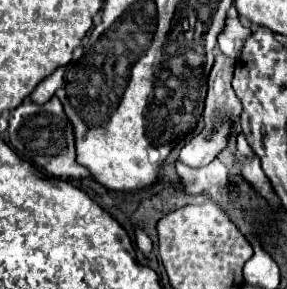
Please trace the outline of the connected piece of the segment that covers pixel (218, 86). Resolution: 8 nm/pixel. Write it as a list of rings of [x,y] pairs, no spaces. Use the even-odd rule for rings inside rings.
[[[224,53],[216,55],[216,63],[208,75],[208,95],[206,95],[206,105],[204,105],[204,113],[202,113],[204,129],[180,149],[180,161],[190,165],[190,167],[208,165],[210,161],[214,161],[220,155],[220,151],[228,143],[228,137],[230,137],[234,123],[238,121],[238,117],[242,113],[242,103],[238,101],[238,97],[230,85],[232,75],[234,75],[234,65],[236,65],[236,59],[230,61],[230,57],[226,57]]]

